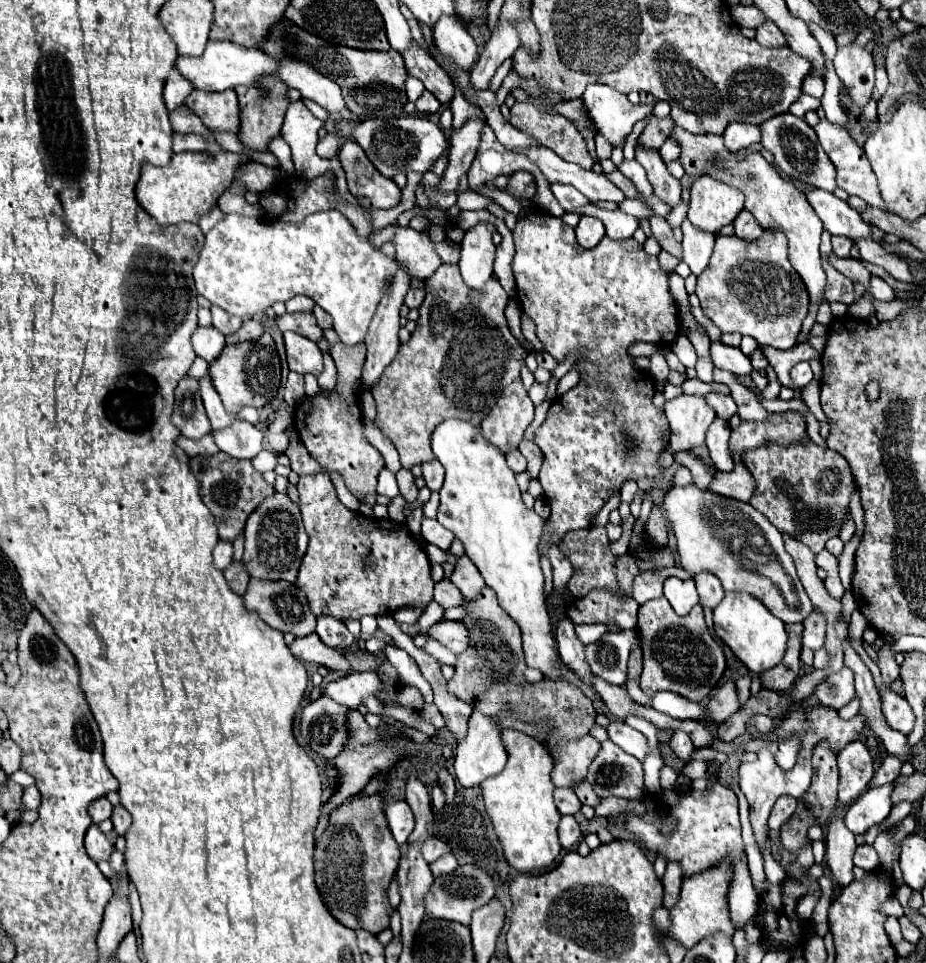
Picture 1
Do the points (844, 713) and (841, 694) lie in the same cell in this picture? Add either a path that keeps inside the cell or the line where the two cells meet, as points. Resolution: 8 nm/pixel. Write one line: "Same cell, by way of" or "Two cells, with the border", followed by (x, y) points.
Two cells, with the border (838, 710), (848, 705), (855, 697), (855, 694)

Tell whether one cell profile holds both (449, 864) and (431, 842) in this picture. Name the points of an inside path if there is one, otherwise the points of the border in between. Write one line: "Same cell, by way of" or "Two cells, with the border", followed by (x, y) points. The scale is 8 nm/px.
Two cells, with the border (429, 864), (432, 864), (434, 863), (434, 861), (437, 861), (440, 857), (442, 857), (442, 855), (451, 852)

